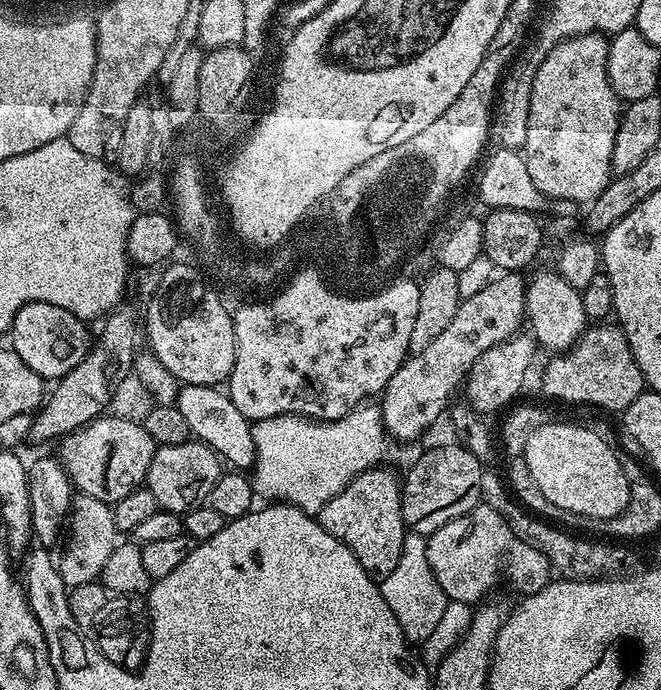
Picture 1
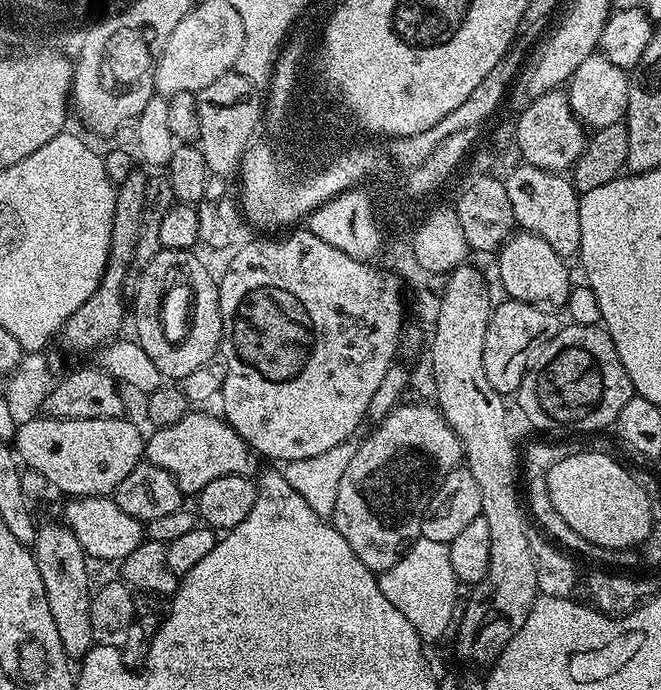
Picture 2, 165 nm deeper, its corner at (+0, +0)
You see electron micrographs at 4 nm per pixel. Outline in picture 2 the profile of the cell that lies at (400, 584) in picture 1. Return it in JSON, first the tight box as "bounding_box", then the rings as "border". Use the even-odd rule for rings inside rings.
{"bounding_box":[379,537,460,644],"border":[[[420,537],[411,545],[411,547],[404,553],[404,556],[397,562],[390,570],[379,575],[380,589],[386,598],[398,610],[401,610],[405,615],[406,620],[414,626],[414,630],[419,634],[421,641],[430,644],[440,639],[453,625],[456,611],[458,608],[458,590],[460,590],[460,583],[456,579],[453,572],[453,567],[450,563],[450,554],[448,545],[442,542],[435,542],[433,539],[426,539]]]}

